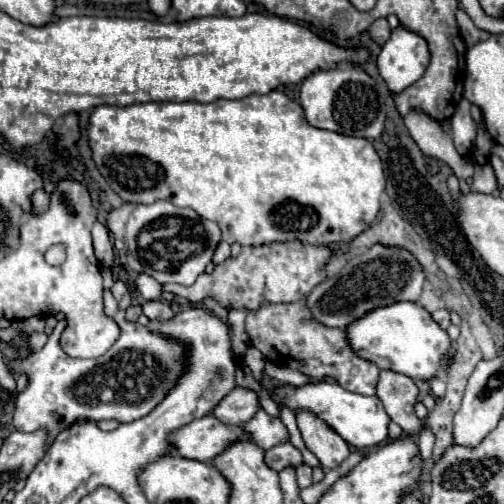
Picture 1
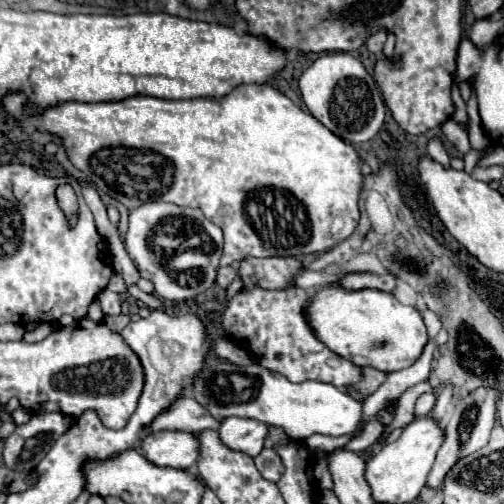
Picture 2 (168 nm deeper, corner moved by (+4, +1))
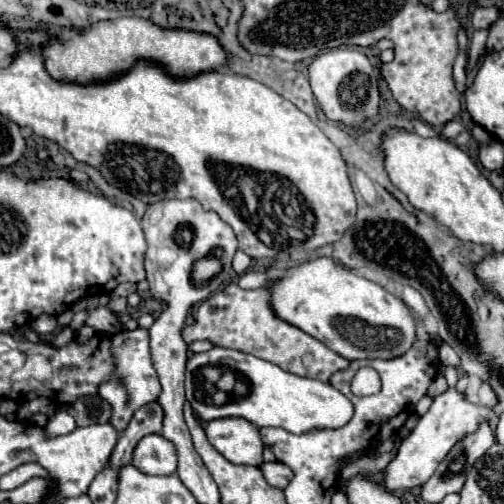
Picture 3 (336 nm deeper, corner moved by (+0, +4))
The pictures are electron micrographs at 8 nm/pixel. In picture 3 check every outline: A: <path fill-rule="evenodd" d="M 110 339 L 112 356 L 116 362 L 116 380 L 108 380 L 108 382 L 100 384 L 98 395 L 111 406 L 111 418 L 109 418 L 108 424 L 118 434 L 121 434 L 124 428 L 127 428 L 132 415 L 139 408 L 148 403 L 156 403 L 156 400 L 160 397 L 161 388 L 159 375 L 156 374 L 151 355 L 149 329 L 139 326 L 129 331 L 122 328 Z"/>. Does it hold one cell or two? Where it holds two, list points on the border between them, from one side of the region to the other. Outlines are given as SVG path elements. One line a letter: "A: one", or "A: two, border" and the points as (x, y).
A: one

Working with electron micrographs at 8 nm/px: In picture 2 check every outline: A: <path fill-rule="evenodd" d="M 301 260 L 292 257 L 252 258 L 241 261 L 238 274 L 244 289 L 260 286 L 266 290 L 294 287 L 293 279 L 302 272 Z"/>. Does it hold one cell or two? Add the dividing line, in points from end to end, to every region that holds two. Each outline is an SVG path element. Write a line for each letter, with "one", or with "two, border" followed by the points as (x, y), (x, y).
A: one

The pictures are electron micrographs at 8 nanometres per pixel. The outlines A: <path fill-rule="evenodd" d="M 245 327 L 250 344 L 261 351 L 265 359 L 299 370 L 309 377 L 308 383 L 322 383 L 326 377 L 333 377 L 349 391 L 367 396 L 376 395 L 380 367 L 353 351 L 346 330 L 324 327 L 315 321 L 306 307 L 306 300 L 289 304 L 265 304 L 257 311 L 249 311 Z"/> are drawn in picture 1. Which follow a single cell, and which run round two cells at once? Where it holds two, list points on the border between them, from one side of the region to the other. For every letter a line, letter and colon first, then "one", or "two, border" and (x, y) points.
A: one

